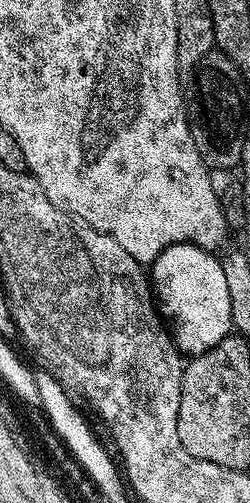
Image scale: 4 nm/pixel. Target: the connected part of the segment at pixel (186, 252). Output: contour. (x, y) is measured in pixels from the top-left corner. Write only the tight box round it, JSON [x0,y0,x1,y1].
[149,243,233,357]

